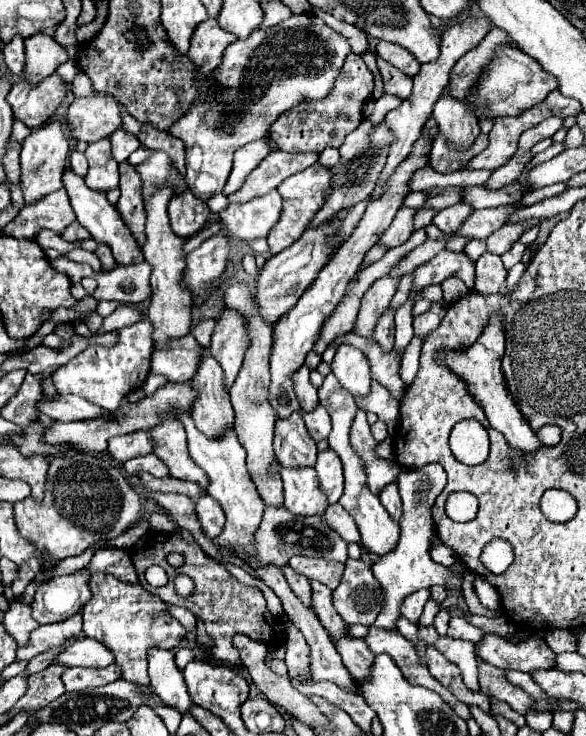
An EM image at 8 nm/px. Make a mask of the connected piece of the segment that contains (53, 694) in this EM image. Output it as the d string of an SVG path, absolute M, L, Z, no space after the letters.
M50 665L40 673L34 673L28 677L28 689L26 693L16 701L16 705L6 713L8 719L12 719L14 715L26 711L26 713L38 713L42 707L46 707L48 703L52 703L54 699L58 699L64 693L62 687L62 671L66 671L66 667L62 665Z

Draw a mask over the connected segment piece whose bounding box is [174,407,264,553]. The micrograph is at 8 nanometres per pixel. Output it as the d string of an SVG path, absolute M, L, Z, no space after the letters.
M176 407L174 415L182 421L182 425L186 429L188 453L190 453L192 461L202 471L206 471L206 475L210 479L210 485L206 489L208 495L212 495L220 503L220 507L224 509L224 515L226 515L224 531L220 533L220 537L214 539L214 543L224 547L228 553L232 553L232 547L240 543L250 553L250 535L258 529L258 525L262 521L264 501L260 499L256 487L250 483L250 473L246 469L246 449L240 445L234 427L224 429L224 433L220 437L206 437L202 431L196 429L194 419L188 411L182 411L182 409Z

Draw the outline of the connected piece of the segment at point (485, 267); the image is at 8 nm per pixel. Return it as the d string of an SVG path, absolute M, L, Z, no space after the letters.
M484 253L476 261L474 291L482 293L482 295L496 295L504 287L504 281L506 281L506 269L504 269L500 257L492 255L492 253Z

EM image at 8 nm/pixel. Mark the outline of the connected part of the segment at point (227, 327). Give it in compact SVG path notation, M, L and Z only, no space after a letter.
M224 311L212 333L210 351L224 369L224 387L230 389L246 353L246 331L238 315Z

